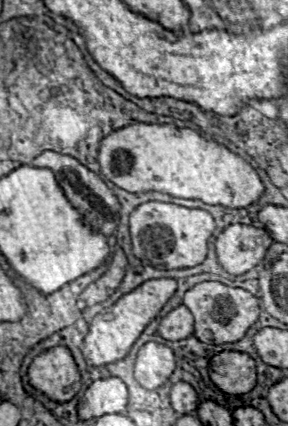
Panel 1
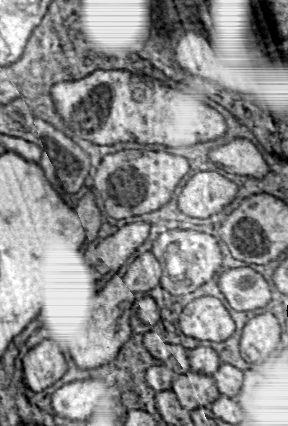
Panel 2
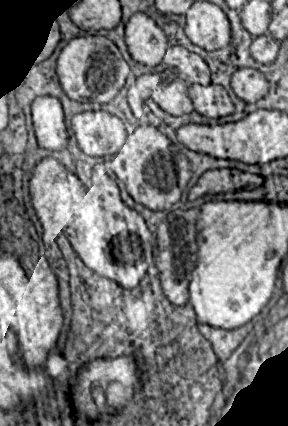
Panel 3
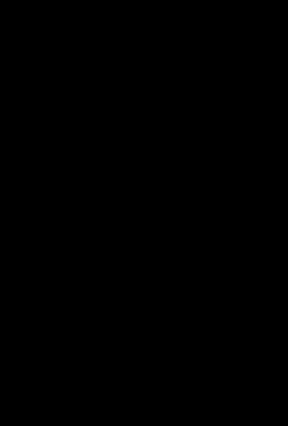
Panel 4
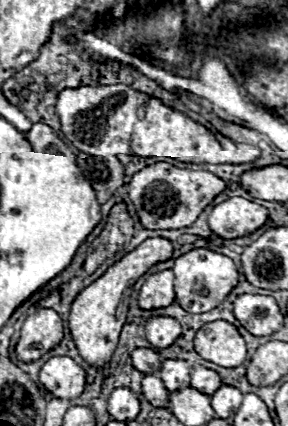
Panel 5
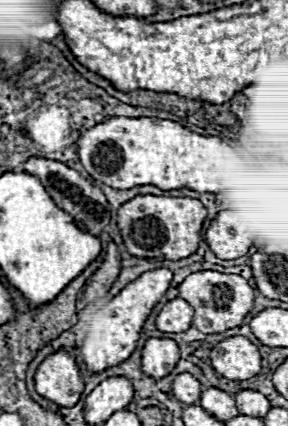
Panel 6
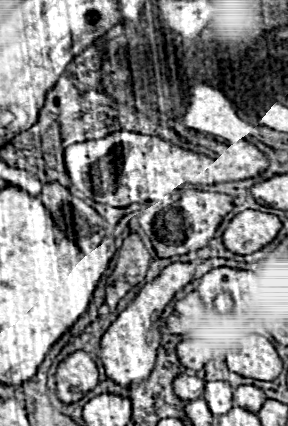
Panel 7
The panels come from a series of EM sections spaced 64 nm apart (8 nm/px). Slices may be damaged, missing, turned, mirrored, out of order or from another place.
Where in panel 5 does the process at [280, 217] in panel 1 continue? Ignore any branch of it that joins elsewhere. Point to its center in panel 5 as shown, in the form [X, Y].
[272, 183]

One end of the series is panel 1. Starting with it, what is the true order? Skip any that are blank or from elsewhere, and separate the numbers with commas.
1, 6, 3, 2, 7, 5

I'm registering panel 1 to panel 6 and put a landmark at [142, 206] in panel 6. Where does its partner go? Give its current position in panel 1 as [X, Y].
[152, 212]

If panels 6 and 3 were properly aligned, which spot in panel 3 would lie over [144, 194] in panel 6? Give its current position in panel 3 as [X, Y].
[131, 197]

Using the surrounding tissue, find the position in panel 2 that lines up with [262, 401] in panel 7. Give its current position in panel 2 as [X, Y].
[213, 363]

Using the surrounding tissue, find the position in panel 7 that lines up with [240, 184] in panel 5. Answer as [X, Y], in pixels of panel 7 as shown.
[246, 196]

